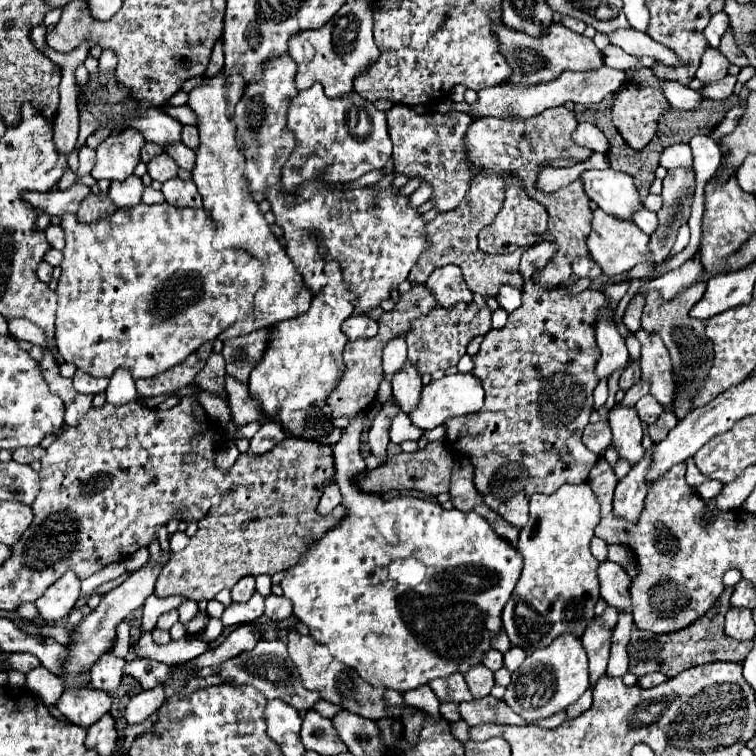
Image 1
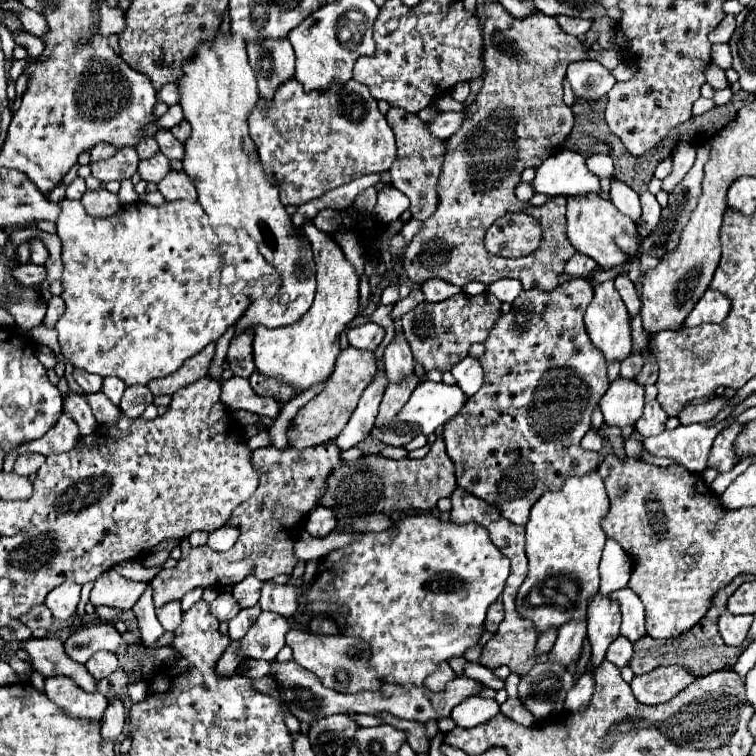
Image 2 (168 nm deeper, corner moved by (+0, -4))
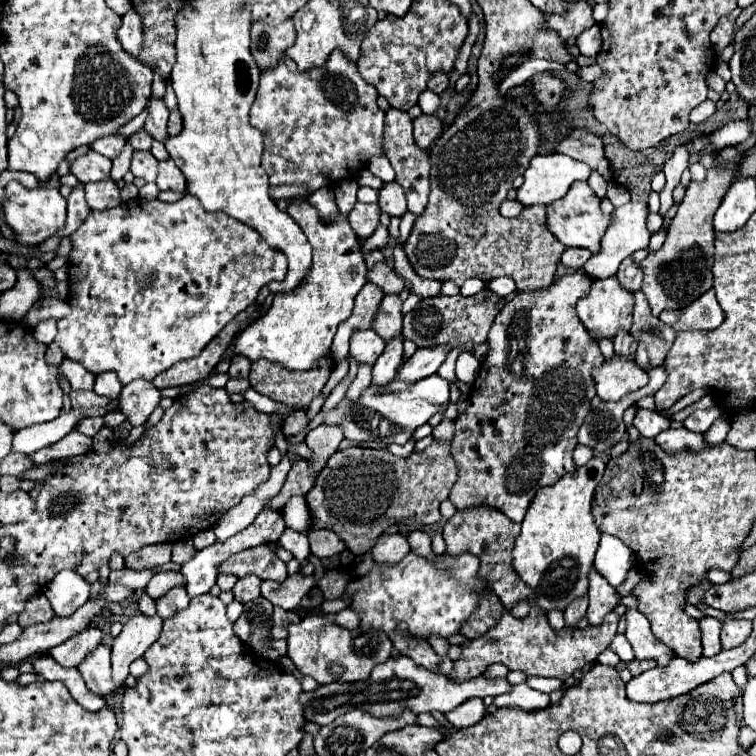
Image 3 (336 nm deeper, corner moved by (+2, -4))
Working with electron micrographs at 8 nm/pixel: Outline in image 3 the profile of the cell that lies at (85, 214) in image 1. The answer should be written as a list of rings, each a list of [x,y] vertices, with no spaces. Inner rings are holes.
[[[111,179],[87,183],[85,185],[85,199],[87,199],[89,209],[95,209],[95,211],[111,209],[111,207],[117,207],[121,203],[119,189],[117,189],[115,181],[111,181]]]

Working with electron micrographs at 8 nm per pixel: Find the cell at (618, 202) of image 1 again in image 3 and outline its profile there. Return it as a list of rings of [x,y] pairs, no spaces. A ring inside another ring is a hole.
[[[535,155],[525,171],[525,183],[517,189],[517,201],[529,205],[549,205],[561,199],[575,181],[587,181],[591,167],[569,155]]]

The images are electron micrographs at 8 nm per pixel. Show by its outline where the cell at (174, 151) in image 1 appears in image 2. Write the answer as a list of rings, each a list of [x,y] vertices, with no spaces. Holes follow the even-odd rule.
[[[157,131],[155,139],[159,143],[159,151],[167,159],[183,159],[183,143],[179,139],[175,139],[169,131]]]

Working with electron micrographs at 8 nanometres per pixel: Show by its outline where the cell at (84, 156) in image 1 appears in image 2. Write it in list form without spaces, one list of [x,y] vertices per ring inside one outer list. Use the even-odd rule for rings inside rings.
[[[97,143],[93,149],[91,149],[91,161],[101,161],[101,159],[109,159],[117,153],[117,147],[115,145],[109,145],[109,143]]]

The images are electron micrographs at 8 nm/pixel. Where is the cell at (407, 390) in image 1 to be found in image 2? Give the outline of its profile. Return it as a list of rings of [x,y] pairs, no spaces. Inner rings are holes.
[[[395,335],[391,343],[385,347],[385,371],[391,383],[399,383],[407,375],[413,373],[413,355],[405,335]]]

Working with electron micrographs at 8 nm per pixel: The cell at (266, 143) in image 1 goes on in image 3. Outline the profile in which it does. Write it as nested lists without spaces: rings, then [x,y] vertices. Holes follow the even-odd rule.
[[[293,21],[279,25],[253,23],[251,27],[251,55],[261,71],[275,69],[283,53],[295,43]]]

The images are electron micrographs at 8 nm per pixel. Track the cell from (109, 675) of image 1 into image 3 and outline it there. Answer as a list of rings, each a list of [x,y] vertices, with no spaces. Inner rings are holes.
[[[99,645],[95,651],[87,655],[87,659],[77,667],[93,693],[97,695],[109,695],[113,693],[115,685],[111,681],[111,649],[105,645]]]

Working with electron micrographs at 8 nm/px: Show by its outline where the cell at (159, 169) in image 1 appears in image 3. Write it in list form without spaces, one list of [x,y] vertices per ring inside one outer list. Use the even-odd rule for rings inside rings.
[[[135,151],[131,161],[131,173],[135,177],[145,179],[147,183],[155,183],[159,161],[151,155],[151,151]]]

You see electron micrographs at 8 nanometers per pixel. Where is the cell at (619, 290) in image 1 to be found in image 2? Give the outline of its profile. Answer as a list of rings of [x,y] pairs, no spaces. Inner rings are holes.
[[[605,281],[605,283],[595,285],[595,297],[585,311],[585,327],[587,327],[589,339],[593,341],[593,345],[597,349],[603,351],[607,363],[621,361],[621,359],[625,359],[625,355],[631,353],[631,347],[633,347],[631,317],[627,313],[627,307],[623,305],[623,299],[619,297],[613,281]]]

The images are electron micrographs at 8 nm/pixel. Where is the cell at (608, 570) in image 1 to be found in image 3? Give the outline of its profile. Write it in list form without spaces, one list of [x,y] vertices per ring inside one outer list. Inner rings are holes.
[[[627,609],[625,621],[627,621],[625,635],[637,659],[655,659],[663,667],[669,663],[671,657],[675,657],[675,653],[667,645],[663,645],[661,641],[653,637],[649,629],[649,621],[643,613],[639,613],[637,609]]]

